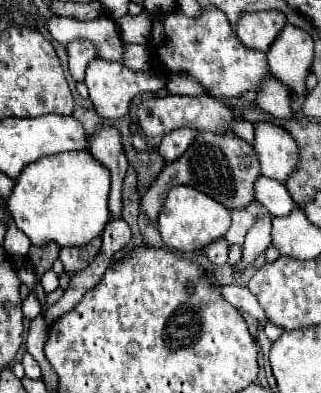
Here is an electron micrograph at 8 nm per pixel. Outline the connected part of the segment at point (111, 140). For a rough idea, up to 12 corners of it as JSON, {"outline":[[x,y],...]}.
{"outline":[[99,128],[89,152],[111,172],[109,212],[121,216],[127,158],[115,128]]}

